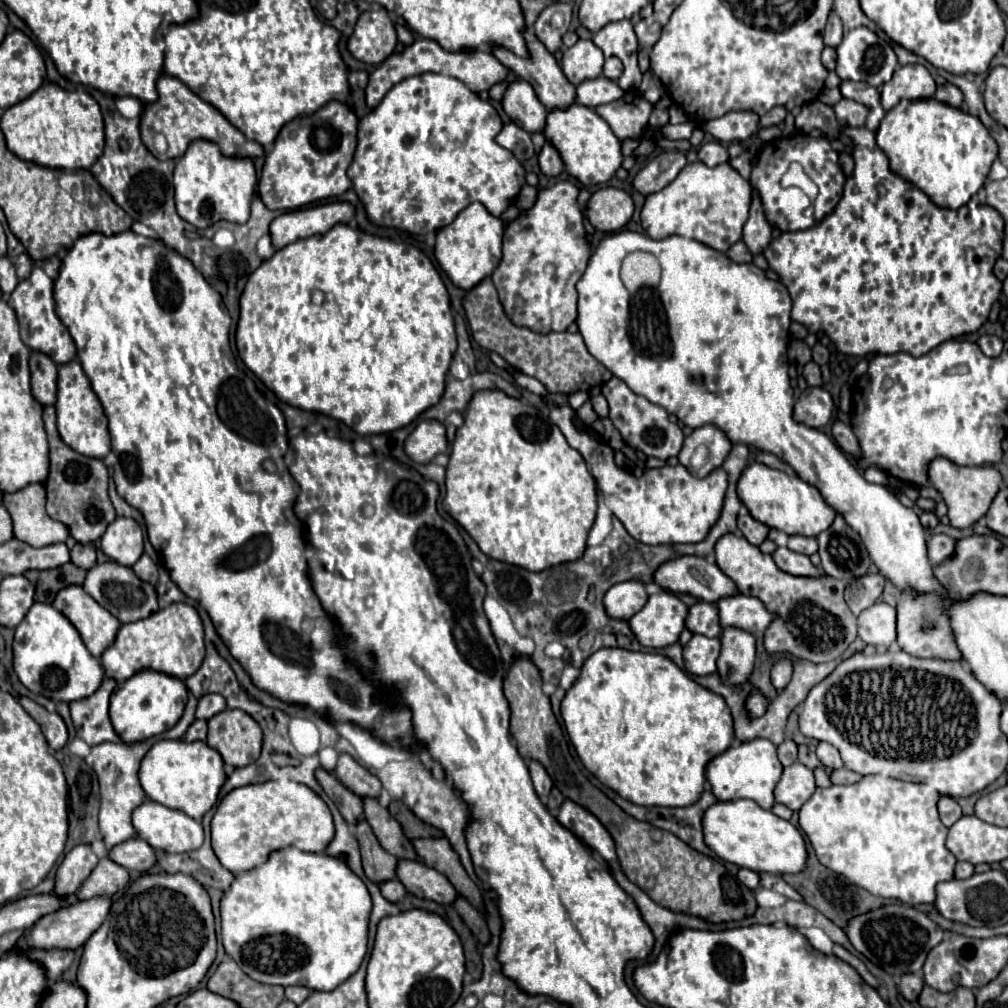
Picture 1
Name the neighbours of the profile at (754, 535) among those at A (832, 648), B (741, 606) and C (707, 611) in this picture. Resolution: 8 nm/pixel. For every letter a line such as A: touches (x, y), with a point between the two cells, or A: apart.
A: touches (747, 539)
B: apart
C: apart

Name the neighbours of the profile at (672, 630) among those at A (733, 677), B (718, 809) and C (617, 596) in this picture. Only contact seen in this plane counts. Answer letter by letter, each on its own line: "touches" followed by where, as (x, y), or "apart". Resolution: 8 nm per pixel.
A: apart
B: apart
C: touches (645, 602)

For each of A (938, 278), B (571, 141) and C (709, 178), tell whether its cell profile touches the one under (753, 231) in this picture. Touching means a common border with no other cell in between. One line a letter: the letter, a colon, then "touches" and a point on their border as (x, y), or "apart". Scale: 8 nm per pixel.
A: touches (767, 245)
B: apart
C: touches (748, 214)

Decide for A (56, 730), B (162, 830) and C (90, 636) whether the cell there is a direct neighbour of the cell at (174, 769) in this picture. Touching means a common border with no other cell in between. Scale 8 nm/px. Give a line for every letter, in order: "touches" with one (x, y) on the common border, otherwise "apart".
A: apart
B: touches (175, 809)
C: apart

